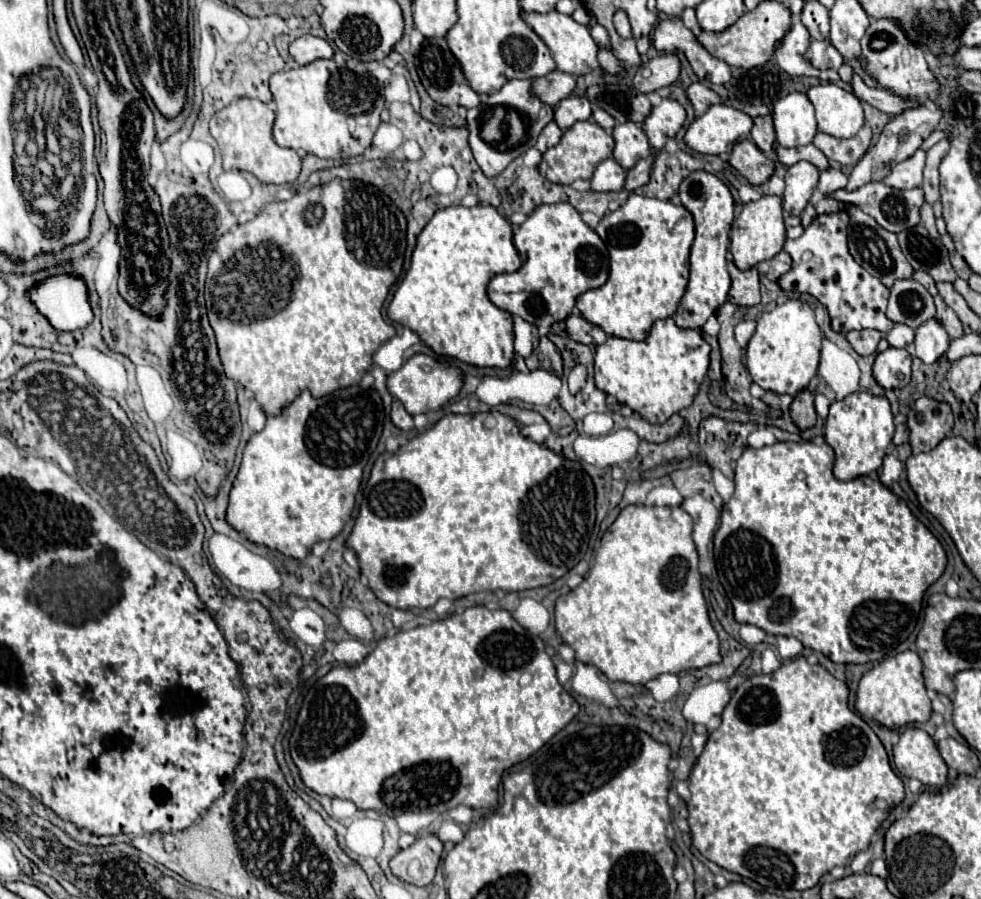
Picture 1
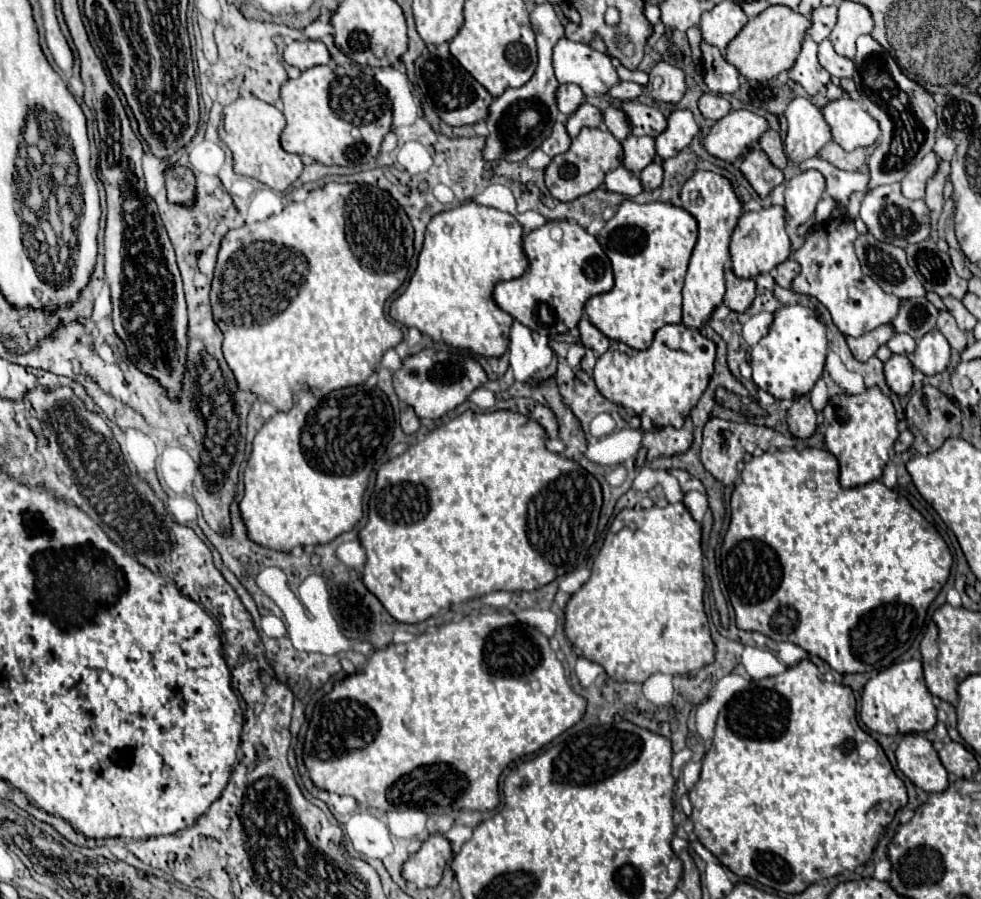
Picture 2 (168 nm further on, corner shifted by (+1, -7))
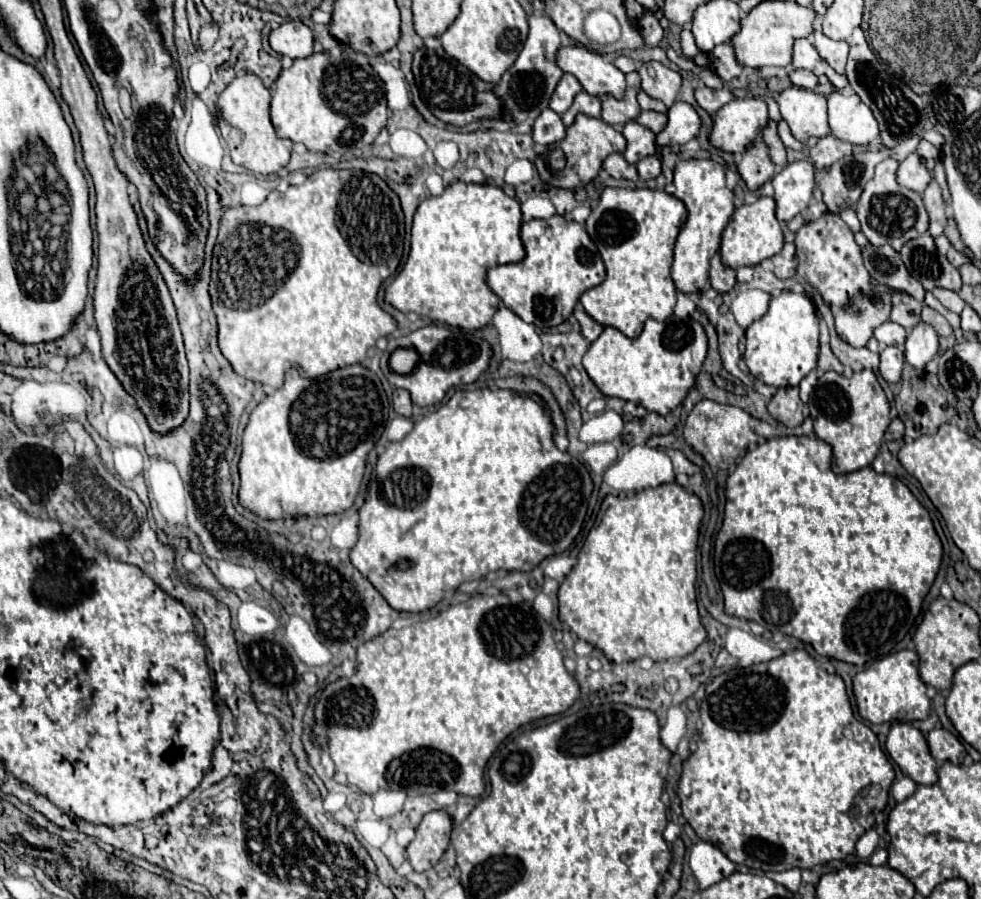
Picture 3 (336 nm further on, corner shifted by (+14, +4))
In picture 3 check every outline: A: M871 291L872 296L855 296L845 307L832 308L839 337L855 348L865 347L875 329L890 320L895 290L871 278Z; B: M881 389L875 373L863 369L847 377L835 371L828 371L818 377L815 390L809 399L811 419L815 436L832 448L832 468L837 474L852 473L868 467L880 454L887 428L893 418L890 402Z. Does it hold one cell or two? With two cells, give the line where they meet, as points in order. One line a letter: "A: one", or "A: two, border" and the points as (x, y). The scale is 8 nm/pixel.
A: one
B: one

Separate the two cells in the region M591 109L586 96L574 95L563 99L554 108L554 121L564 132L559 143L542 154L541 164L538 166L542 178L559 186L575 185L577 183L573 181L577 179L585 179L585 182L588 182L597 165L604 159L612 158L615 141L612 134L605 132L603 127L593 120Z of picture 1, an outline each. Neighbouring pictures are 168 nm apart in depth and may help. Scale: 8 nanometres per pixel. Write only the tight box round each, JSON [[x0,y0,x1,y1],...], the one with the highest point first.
[[554,96,592,132],[538,118,615,186]]

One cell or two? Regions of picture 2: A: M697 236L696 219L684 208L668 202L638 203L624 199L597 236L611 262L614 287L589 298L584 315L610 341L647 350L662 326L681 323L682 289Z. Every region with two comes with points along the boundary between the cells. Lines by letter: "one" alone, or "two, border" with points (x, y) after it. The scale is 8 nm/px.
A: one

